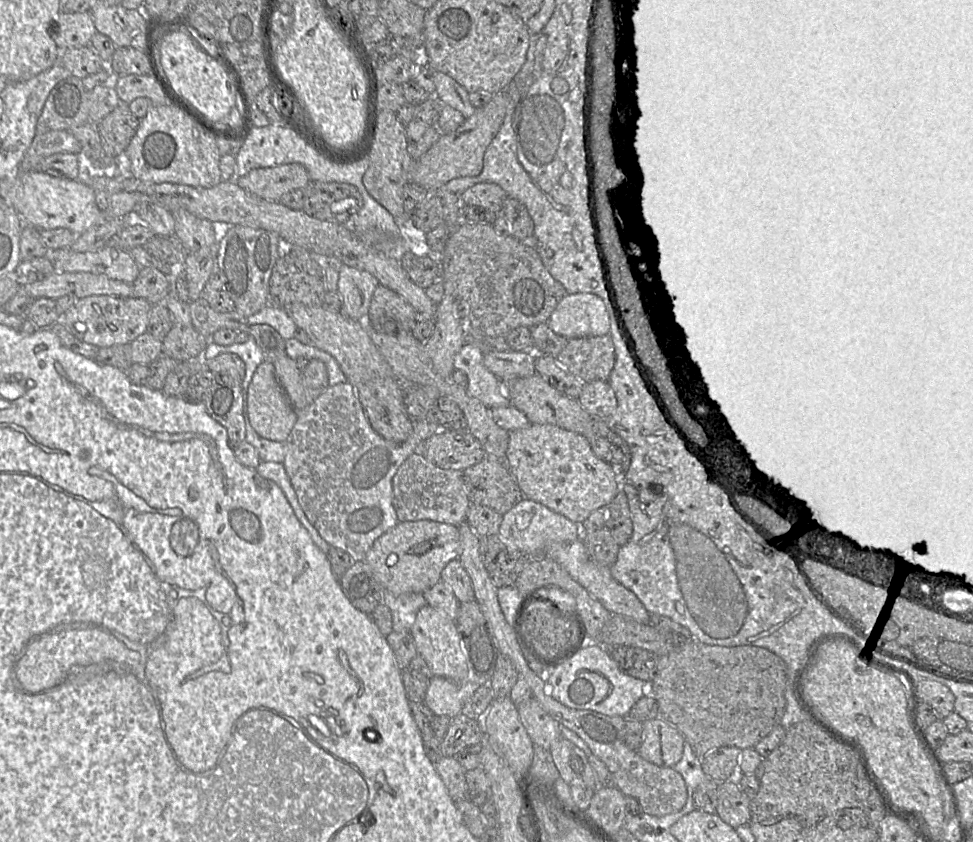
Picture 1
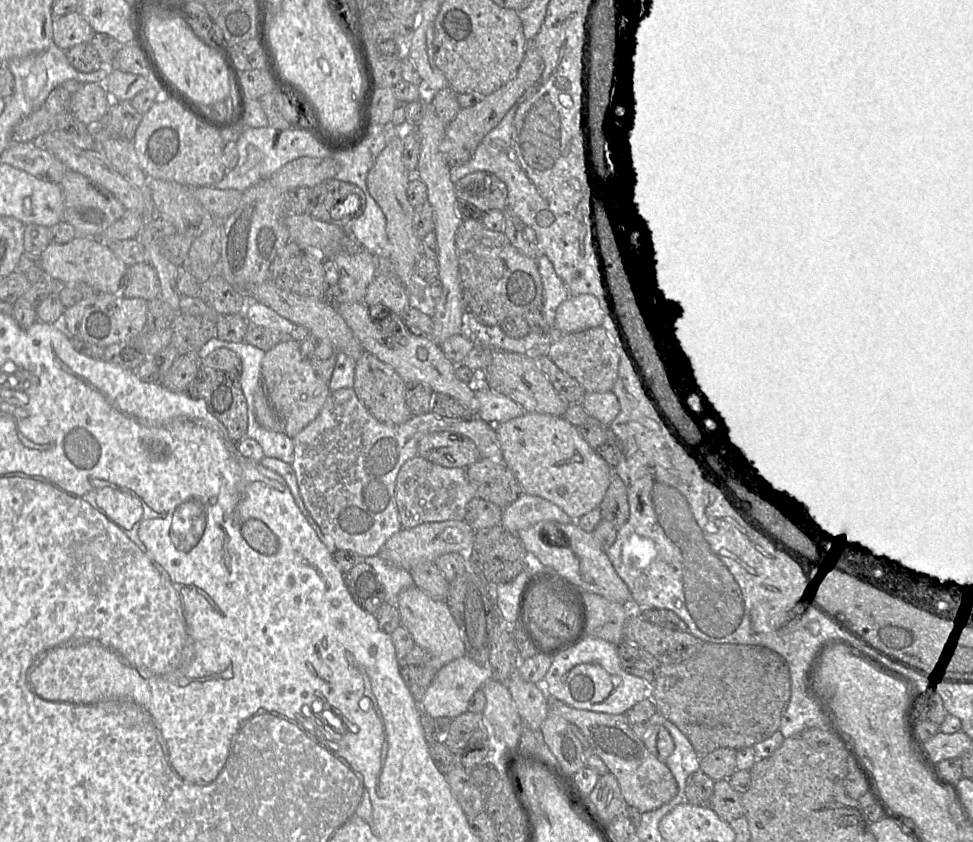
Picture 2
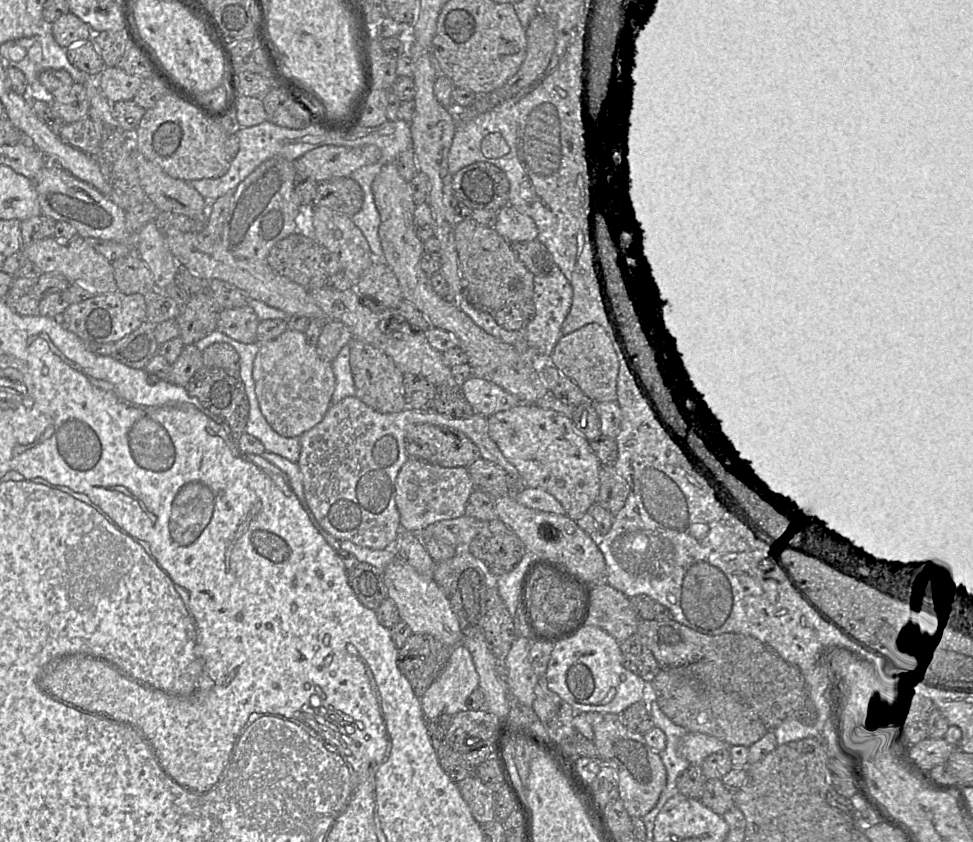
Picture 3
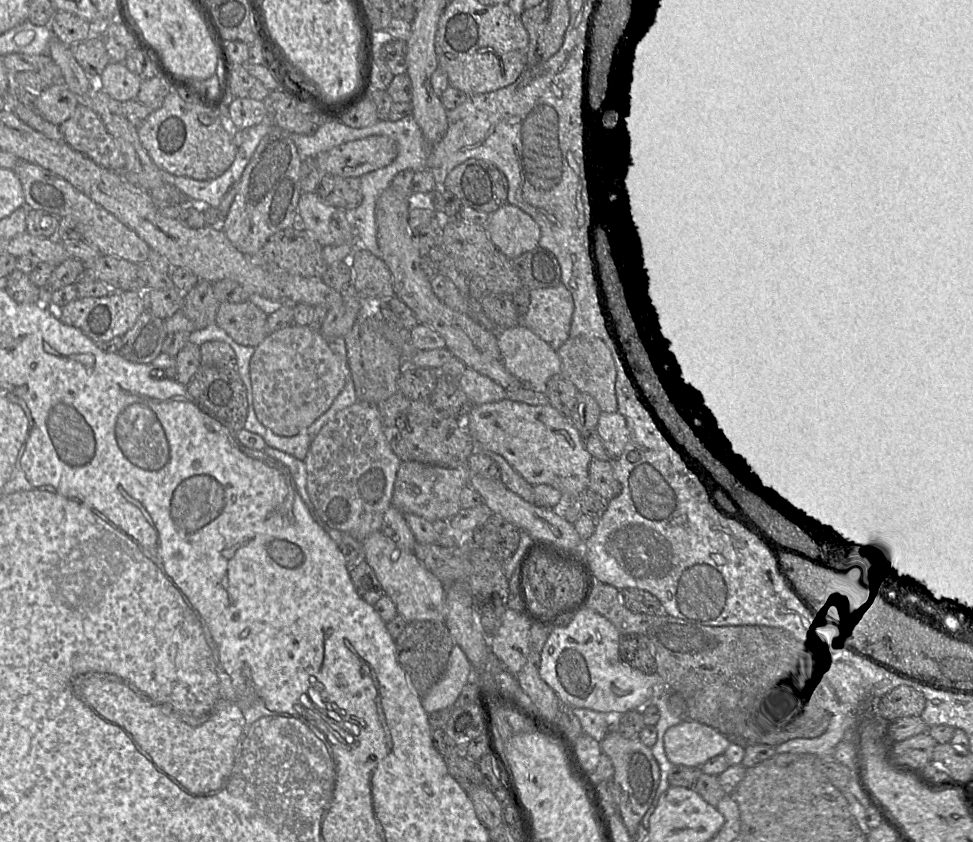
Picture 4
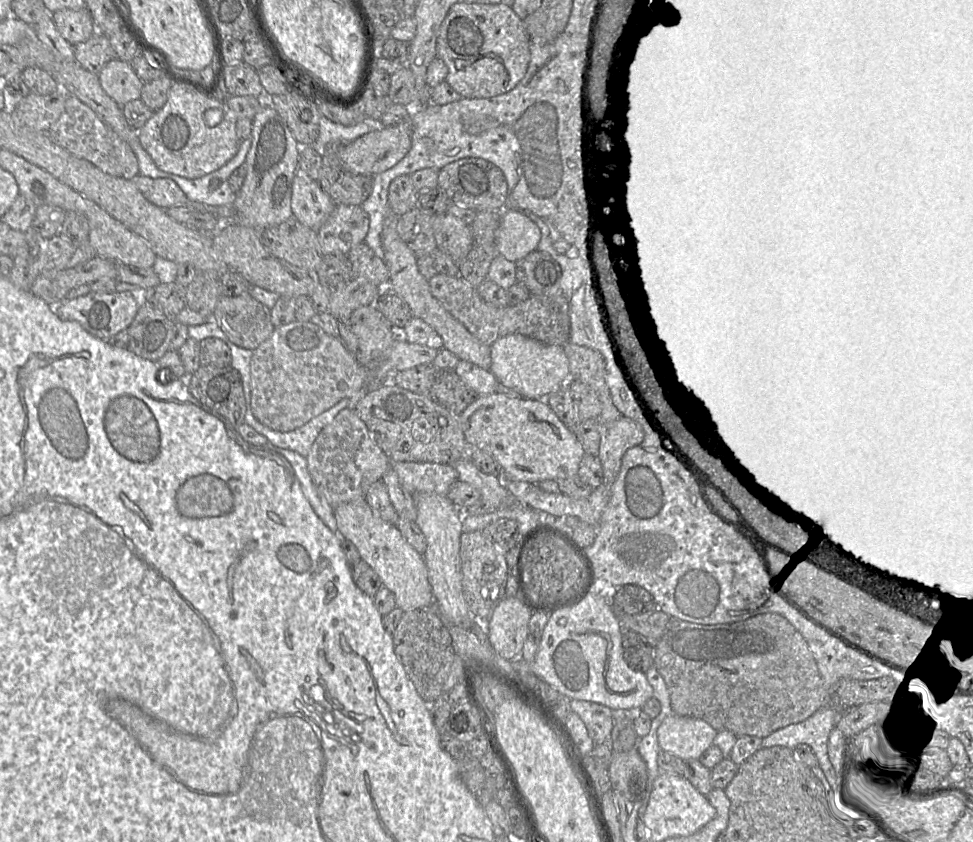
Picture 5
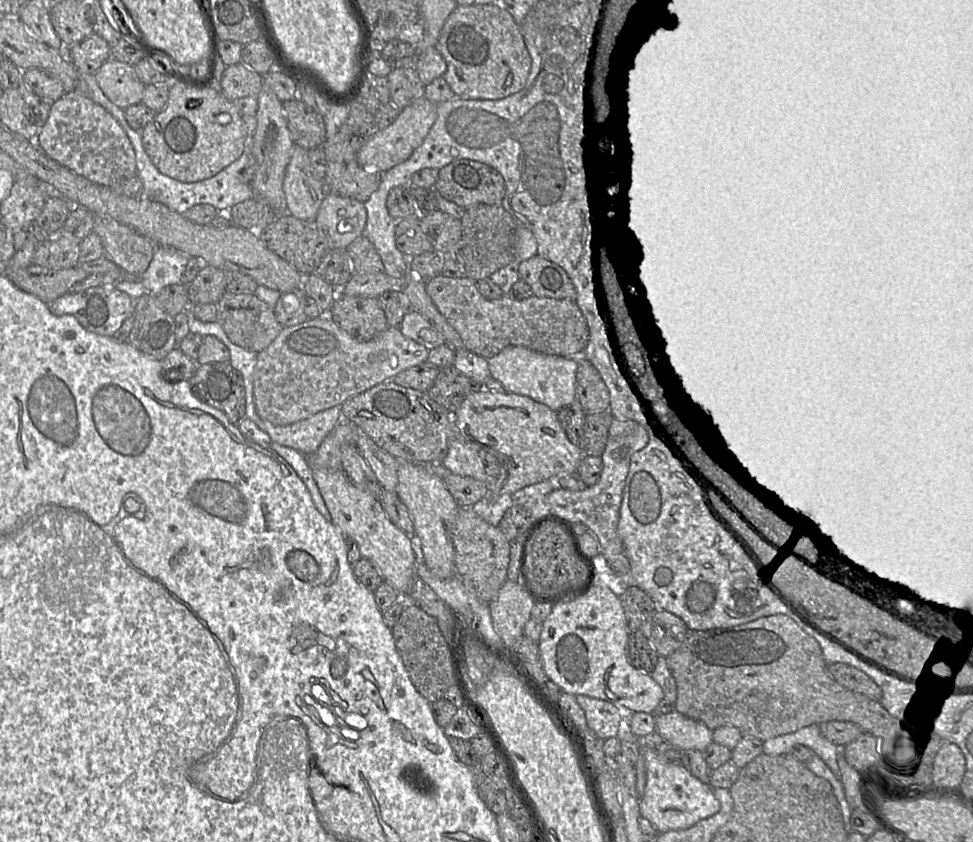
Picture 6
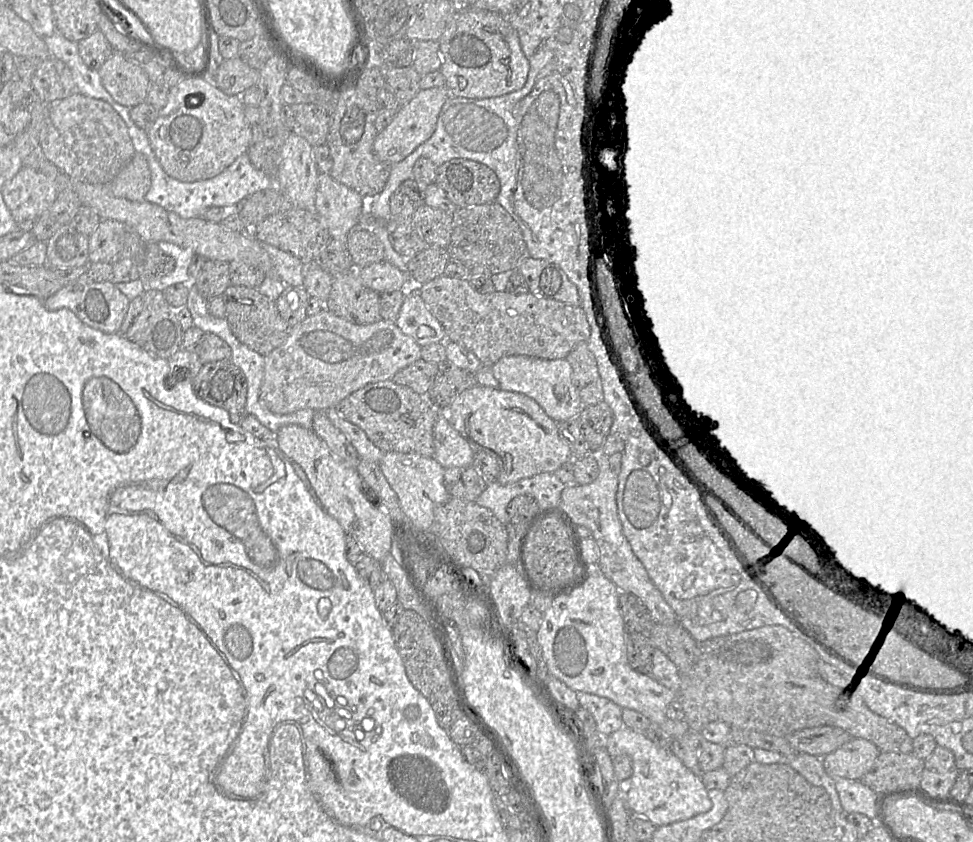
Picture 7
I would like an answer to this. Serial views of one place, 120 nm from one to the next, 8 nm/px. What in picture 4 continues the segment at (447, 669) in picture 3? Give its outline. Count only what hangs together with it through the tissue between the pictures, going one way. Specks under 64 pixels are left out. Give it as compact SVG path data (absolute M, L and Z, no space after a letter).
M455 644L442 677L427 695L421 698L424 710L430 714L452 708L466 684L473 679L474 669L467 656Z

